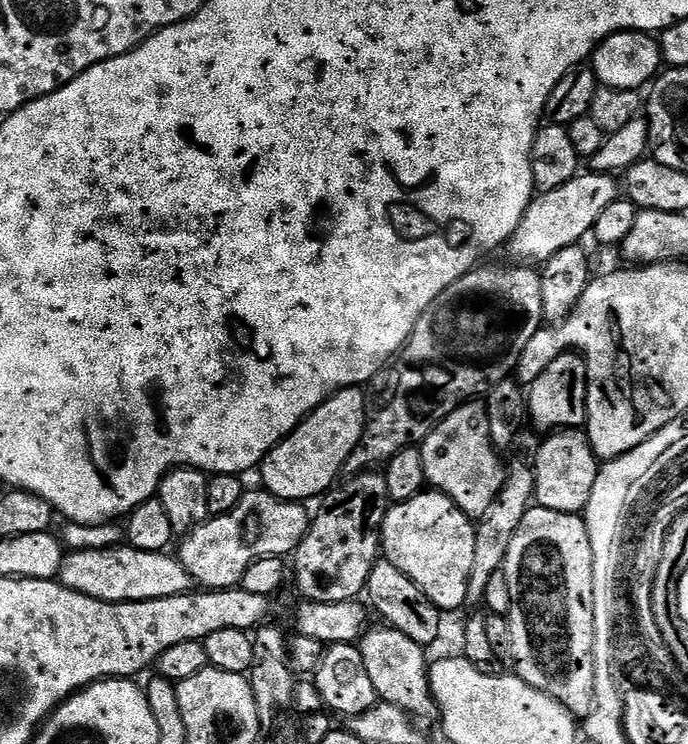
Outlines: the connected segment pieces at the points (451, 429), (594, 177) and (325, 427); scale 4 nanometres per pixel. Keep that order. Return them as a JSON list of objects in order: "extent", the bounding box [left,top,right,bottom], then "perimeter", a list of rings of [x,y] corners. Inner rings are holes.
[{"extent":[419,402,506,518],"perimeter":[[[480,402],[459,404],[434,431],[419,445],[422,466],[426,470],[426,481],[435,491],[448,496],[469,518],[479,518],[487,514],[490,506],[498,498],[504,485],[506,464],[500,461],[501,453],[492,445],[490,422]]]},{"extent":[510,171,622,262],"perimeter":[[[594,171],[584,175],[577,174],[570,182],[558,186],[558,190],[539,193],[533,199],[510,241],[510,249],[520,259],[517,261],[543,262],[554,258],[558,250],[566,250],[566,246],[580,244],[583,236],[591,233],[594,222],[598,222],[598,214],[621,195],[622,188],[615,175]]]},{"extent":[258,387,366,502],"perimeter":[[[363,387],[342,388],[332,393],[305,416],[288,437],[268,451],[264,463],[258,468],[264,479],[263,487],[280,500],[309,502],[323,497],[341,479],[344,463],[350,454],[354,454],[364,433],[365,419],[366,392]]]}]

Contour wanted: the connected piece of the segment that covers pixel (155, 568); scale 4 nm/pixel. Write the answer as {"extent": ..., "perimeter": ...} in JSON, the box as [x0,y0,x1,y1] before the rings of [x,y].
{"extent":[58,546,193,604],"perimeter":[[[127,546],[85,552],[69,551],[60,567],[58,580],[78,594],[111,604],[125,604],[131,600],[161,600],[193,591],[191,574],[182,567],[175,555],[168,555],[167,551],[147,552]]]}

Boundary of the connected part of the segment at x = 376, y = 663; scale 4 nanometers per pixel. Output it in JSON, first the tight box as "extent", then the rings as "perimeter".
{"extent":[358,626,437,721],"perimeter":[[[387,626],[369,627],[358,641],[362,662],[366,662],[366,674],[374,682],[377,697],[385,704],[398,706],[413,721],[428,720],[437,715],[436,699],[432,697],[432,687],[428,677],[430,660],[424,657],[425,645],[406,638],[398,630]]]}

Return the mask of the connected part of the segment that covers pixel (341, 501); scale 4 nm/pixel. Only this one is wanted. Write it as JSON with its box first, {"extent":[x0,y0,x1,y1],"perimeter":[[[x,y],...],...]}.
{"extent":[294,470,390,604],"perimeter":[[[369,470],[345,479],[319,504],[320,509],[311,517],[304,541],[294,553],[296,588],[304,595],[305,601],[314,604],[363,597],[370,570],[382,556],[380,531],[390,507],[384,477],[379,471]]]}

